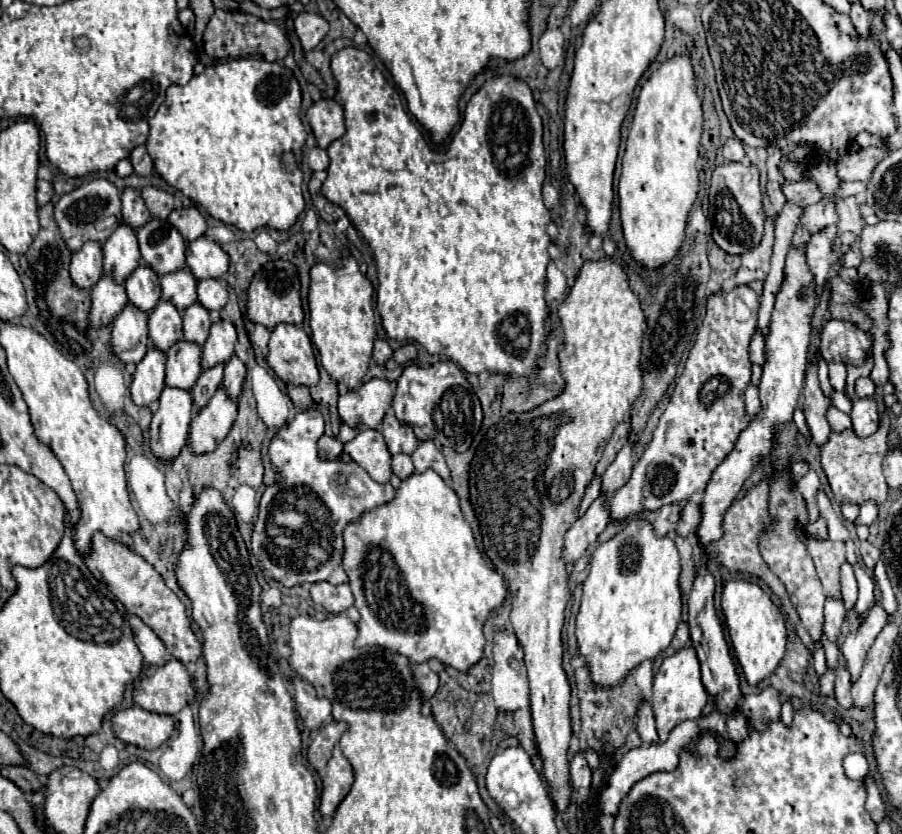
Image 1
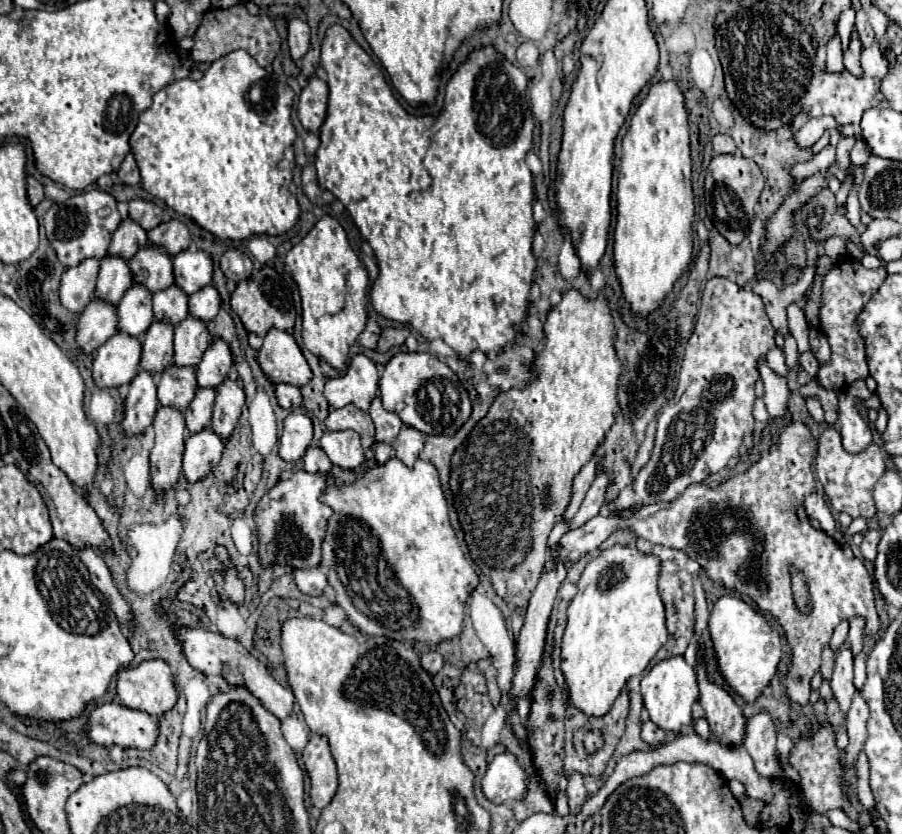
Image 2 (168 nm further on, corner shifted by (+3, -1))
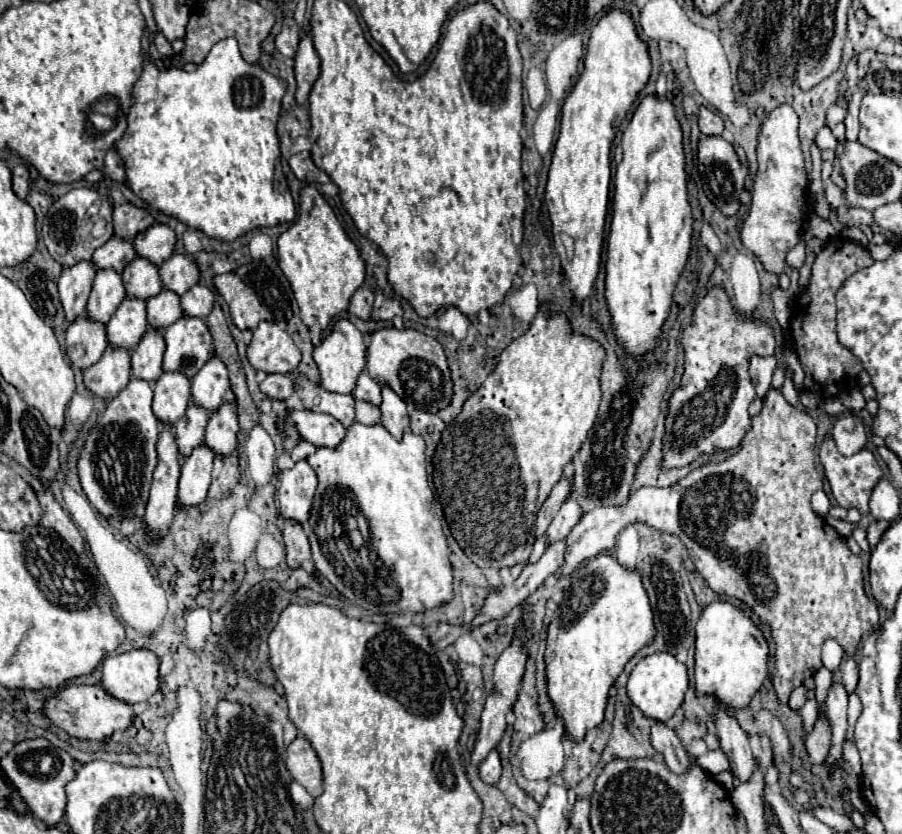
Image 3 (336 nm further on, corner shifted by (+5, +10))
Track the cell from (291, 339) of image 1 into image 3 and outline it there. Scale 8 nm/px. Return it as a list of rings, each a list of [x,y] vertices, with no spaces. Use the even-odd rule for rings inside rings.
[[[263,321],[253,331],[253,341],[247,345],[247,359],[255,371],[291,373],[301,361],[301,351],[283,329]]]

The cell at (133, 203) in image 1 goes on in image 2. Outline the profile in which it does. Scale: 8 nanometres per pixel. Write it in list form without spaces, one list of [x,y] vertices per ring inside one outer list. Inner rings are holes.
[[[127,216],[127,218],[121,220],[119,228],[113,232],[113,240],[111,240],[109,252],[129,260],[145,244],[147,244],[147,232],[135,220],[131,220]]]

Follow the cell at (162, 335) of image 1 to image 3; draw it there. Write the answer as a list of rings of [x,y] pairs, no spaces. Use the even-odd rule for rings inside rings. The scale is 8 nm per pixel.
[[[149,327],[147,333],[143,335],[141,343],[135,347],[135,351],[131,355],[133,377],[149,381],[149,383],[159,379],[159,375],[163,375],[163,367],[161,367],[163,351],[165,351],[163,335]]]

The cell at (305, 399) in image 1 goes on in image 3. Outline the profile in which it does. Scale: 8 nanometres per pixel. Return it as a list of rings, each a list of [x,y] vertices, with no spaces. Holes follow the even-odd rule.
[[[273,373],[273,375],[267,375],[263,379],[259,389],[269,399],[281,399],[281,401],[285,401],[285,399],[289,399],[293,395],[293,381],[291,381],[289,375]]]

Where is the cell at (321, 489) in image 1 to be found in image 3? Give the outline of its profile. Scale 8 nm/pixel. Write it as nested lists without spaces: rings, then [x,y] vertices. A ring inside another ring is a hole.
[[[297,461],[293,469],[279,473],[279,485],[277,501],[281,517],[305,523],[317,489],[317,477],[311,465],[307,461]]]

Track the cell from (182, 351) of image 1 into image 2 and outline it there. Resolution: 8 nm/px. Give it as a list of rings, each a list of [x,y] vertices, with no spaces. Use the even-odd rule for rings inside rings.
[[[169,366],[163,370],[157,384],[157,398],[163,406],[175,406],[181,412],[195,396],[197,380],[193,366]]]

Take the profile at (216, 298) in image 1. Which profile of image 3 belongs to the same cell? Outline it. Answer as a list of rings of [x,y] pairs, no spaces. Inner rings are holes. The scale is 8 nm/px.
[[[197,283],[195,287],[191,287],[181,297],[181,309],[183,309],[185,315],[205,319],[213,309],[213,293],[211,293],[211,289]]]

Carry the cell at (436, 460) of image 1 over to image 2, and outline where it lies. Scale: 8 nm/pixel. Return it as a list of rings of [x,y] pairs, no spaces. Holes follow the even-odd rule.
[[[403,426],[399,436],[397,436],[397,442],[395,442],[395,452],[397,452],[397,458],[405,466],[413,468],[413,462],[419,458],[419,452],[423,450],[423,446],[425,446],[423,434],[415,428]]]

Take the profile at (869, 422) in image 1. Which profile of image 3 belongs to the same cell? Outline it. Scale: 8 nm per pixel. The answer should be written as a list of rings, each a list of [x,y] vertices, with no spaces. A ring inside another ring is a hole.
[[[845,413],[835,421],[835,427],[831,431],[831,437],[839,449],[841,455],[851,457],[857,451],[861,451],[867,443],[867,433],[861,417],[855,413]]]

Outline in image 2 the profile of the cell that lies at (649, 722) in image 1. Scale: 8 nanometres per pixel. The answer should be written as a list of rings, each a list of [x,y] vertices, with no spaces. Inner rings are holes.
[[[645,720],[645,722],[643,722],[643,730],[641,730],[641,738],[643,738],[647,744],[657,746],[657,744],[661,744],[661,742],[667,740],[667,734],[665,734],[659,726],[655,726],[651,720]]]

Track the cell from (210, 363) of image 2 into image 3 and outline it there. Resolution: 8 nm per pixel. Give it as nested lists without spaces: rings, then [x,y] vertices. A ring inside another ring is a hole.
[[[211,357],[205,367],[191,379],[191,401],[207,413],[215,413],[229,391],[229,375],[223,361]]]

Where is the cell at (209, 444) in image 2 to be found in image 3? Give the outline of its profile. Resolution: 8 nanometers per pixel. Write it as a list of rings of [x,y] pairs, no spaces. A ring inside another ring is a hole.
[[[207,445],[197,447],[181,467],[177,493],[179,505],[193,507],[205,501],[211,483],[211,469],[213,469],[213,451]]]

